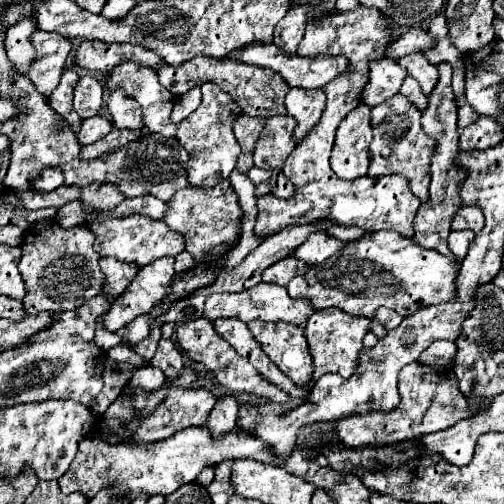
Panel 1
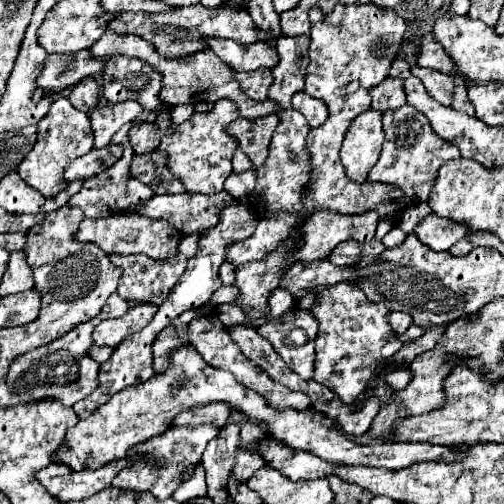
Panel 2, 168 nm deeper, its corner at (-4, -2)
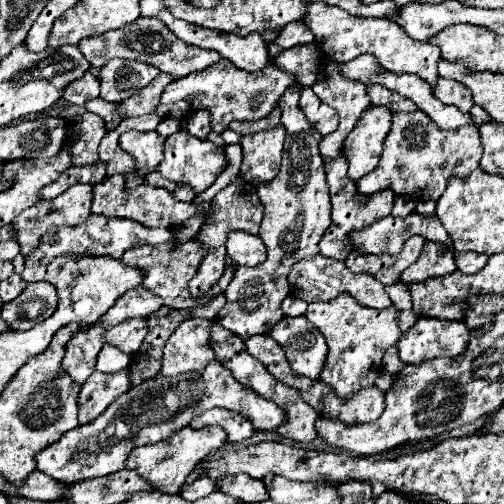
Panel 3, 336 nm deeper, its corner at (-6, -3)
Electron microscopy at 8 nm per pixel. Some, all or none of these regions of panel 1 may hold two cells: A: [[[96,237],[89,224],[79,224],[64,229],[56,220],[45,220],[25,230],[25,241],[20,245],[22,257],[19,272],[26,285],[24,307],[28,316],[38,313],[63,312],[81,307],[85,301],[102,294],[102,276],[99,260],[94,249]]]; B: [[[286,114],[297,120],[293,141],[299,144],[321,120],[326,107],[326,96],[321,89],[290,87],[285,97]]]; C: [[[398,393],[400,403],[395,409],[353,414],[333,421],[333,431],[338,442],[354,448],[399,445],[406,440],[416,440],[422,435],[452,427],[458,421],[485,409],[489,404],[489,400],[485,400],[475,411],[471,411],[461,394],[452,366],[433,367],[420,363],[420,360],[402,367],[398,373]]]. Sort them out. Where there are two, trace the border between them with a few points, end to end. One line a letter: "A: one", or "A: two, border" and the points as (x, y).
A: one
B: one
C: one

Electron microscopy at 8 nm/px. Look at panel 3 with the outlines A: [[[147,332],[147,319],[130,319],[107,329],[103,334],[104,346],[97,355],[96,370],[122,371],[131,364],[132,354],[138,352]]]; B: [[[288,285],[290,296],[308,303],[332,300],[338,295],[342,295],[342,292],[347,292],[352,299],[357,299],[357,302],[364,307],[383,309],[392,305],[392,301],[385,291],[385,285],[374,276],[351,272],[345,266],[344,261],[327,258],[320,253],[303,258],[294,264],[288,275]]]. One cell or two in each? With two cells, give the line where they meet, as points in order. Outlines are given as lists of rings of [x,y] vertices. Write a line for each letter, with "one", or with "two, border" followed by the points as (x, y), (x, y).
A: two, border (104, 343), (111, 343), (131, 355)
B: one

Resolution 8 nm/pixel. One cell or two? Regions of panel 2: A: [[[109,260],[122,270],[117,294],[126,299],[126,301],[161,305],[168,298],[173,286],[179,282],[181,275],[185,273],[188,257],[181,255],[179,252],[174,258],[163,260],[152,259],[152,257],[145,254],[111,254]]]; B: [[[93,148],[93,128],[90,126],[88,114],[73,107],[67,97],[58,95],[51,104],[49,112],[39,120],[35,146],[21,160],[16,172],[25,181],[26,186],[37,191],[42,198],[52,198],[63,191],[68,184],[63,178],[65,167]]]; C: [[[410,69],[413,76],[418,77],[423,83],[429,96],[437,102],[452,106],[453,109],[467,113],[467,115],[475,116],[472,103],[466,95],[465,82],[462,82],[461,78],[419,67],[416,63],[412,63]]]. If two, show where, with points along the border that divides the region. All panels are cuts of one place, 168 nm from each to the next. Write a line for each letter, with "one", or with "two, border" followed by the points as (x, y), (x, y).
A: one
B: one
C: two, border (454, 76), (455, 90), (451, 101), (452, 105)

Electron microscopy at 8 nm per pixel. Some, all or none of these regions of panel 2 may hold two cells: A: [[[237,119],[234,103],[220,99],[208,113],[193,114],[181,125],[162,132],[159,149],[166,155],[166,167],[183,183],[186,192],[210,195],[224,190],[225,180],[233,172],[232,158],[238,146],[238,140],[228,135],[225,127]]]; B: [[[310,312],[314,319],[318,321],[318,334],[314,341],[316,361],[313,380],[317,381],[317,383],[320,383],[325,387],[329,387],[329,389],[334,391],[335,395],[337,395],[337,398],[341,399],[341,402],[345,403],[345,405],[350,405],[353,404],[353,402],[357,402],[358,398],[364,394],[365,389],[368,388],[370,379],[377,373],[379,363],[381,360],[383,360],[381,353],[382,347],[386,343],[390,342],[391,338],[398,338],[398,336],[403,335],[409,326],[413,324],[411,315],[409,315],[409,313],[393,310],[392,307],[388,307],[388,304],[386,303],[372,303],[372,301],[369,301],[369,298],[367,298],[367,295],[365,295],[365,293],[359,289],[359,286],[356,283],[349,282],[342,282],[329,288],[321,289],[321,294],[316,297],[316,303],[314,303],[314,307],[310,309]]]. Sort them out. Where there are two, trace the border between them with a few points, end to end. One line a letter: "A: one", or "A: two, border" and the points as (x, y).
A: one
B: two, border (394, 311), (387, 318), (390, 326), (398, 335)

